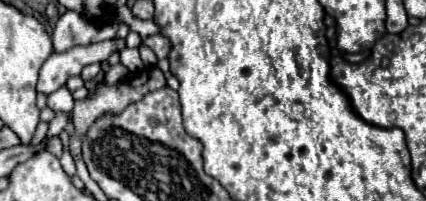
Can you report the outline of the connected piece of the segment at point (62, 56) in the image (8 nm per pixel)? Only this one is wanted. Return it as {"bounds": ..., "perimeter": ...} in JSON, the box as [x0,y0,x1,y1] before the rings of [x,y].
{"bounds":[38,39,126,95],"perimeter":[[[110,39],[110,41],[100,41],[100,43],[90,43],[84,47],[72,47],[64,53],[52,53],[46,63],[40,69],[40,79],[38,79],[38,91],[50,95],[62,85],[72,75],[80,75],[84,65],[90,63],[102,63],[106,61],[114,51],[120,51],[126,47],[124,39]]]}

